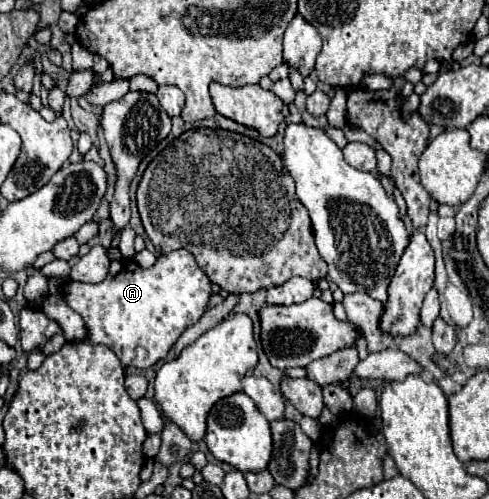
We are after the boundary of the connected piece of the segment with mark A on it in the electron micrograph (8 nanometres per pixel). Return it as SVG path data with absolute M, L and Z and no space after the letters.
M177 249L161 255L157 263L149 269L139 267L133 259L111 261L109 275L103 283L87 285L71 281L63 289L63 297L69 303L69 307L73 307L77 313L83 315L89 343L109 345L115 351L115 355L121 359L123 367L133 365L139 369L147 369L153 367L157 361L165 359L169 349L179 339L179 335L205 313L205 307L211 297L211 281L197 265L193 253L189 253L187 249Z

